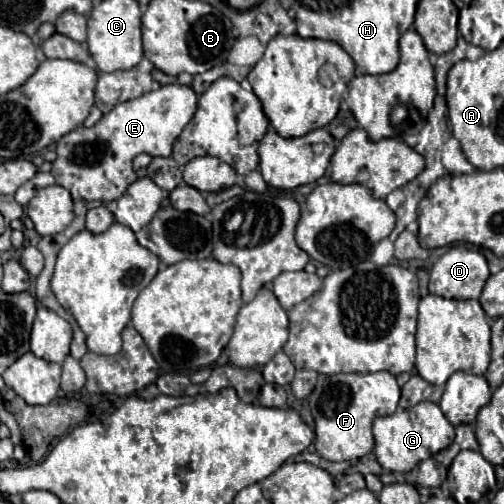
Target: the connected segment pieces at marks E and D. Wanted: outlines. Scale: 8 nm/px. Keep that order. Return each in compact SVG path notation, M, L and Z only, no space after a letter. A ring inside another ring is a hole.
M167 84L135 100L117 104L93 128L79 126L57 142L57 160L51 174L59 186L71 192L73 200L113 202L137 180L131 168L133 158L143 152L149 156L171 156L173 142L195 112L197 94L191 86L181 84Z
M456 244L433 264L429 292L443 298L479 298L489 278L487 260L477 248Z

